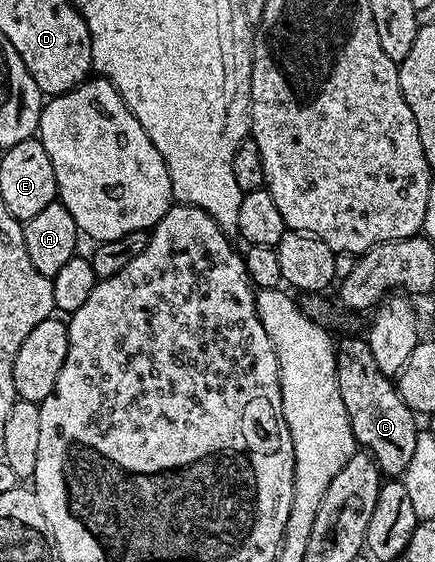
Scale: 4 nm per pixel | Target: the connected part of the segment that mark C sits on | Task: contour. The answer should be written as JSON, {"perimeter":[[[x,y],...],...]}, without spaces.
{"perimeter":[[[364,337],[345,338],[336,343],[335,349],[339,396],[343,396],[343,408],[347,408],[354,443],[373,457],[382,475],[404,475],[411,464],[411,456],[415,456],[418,415],[403,404],[394,379],[379,372],[379,364],[375,364],[375,356],[371,356],[371,348]]]}

